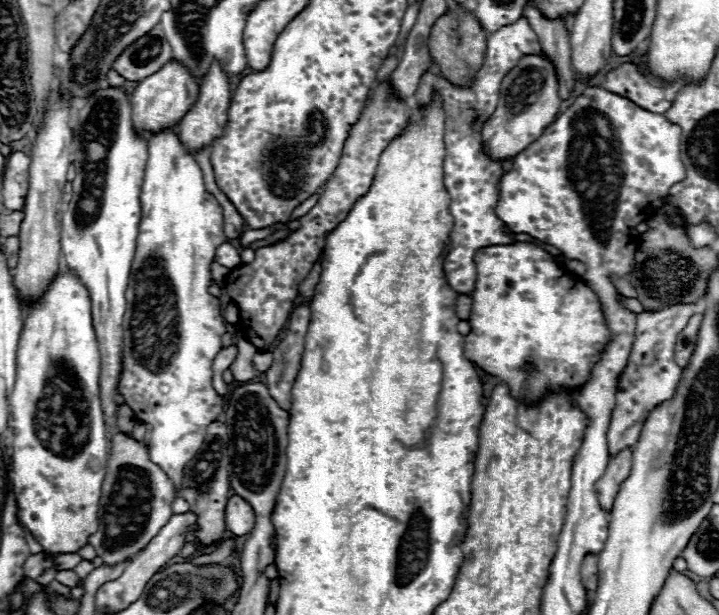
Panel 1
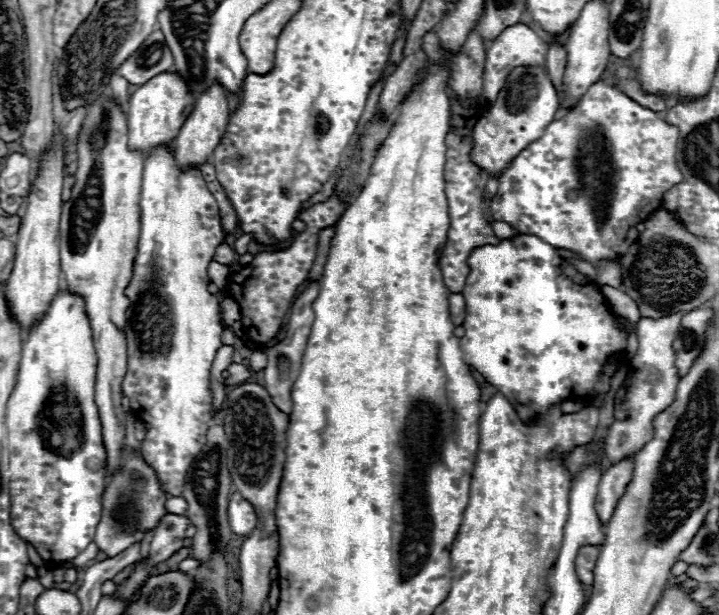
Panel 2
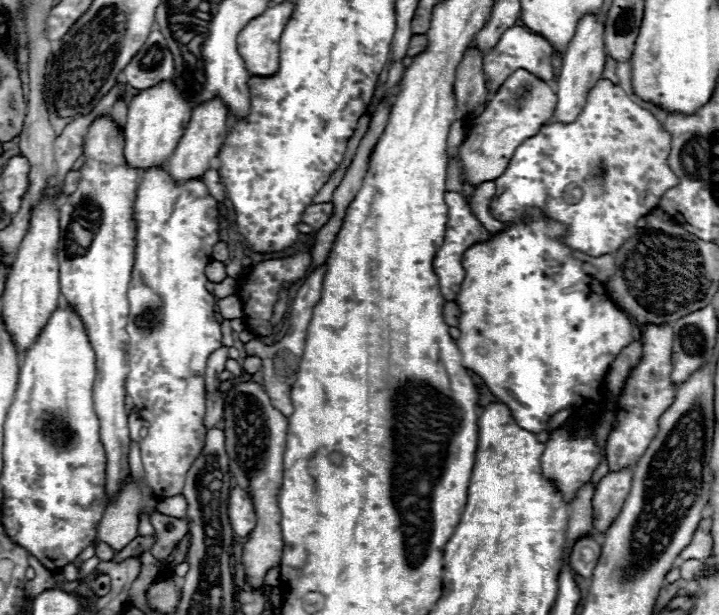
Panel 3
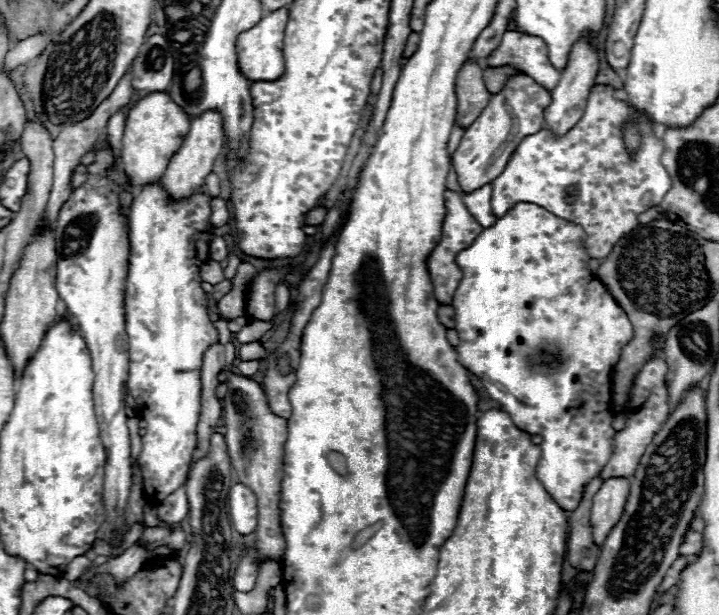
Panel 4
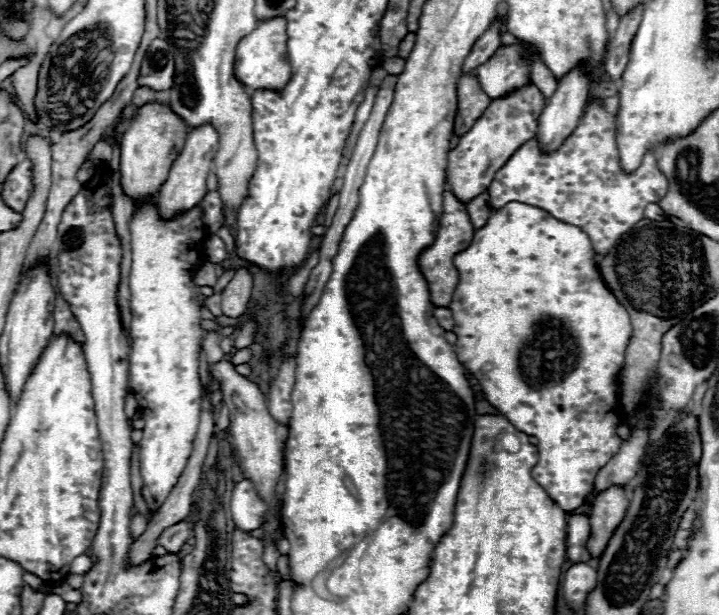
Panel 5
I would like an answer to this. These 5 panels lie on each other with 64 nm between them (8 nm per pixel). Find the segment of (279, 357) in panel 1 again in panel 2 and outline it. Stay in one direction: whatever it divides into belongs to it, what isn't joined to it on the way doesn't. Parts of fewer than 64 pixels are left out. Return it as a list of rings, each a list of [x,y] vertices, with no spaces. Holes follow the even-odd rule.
[[[318,282],[310,284],[308,288],[304,288],[304,292],[294,300],[294,304],[290,308],[290,324],[288,324],[284,340],[280,340],[272,348],[260,348],[268,356],[268,366],[264,368],[264,380],[266,380],[264,388],[268,390],[272,402],[286,414],[292,412],[290,390],[292,390],[292,384],[294,384],[294,380],[296,380],[296,376],[300,372],[300,360],[302,360],[302,354],[304,354],[304,348],[306,348],[306,340],[308,340],[308,334],[310,334],[310,326],[312,326],[312,320],[314,320],[312,302],[316,300],[316,296],[318,296]]]

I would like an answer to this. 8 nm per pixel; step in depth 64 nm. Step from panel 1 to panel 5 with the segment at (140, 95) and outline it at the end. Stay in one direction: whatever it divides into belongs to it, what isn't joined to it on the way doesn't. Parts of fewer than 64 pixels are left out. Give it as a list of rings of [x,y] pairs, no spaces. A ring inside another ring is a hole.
[[[160,102],[144,104],[134,120],[128,124],[122,142],[120,142],[120,174],[122,174],[122,188],[124,192],[138,202],[144,196],[158,194],[160,186],[168,178],[168,170],[182,150],[188,136],[186,122],[170,108]]]

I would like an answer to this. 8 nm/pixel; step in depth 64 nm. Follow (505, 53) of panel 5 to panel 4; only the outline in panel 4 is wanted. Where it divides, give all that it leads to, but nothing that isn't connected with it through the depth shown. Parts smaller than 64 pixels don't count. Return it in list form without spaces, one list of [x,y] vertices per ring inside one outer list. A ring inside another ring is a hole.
[[[506,66],[506,68],[486,68],[484,70],[484,84],[486,84],[490,94],[496,94],[496,92],[502,90],[508,76],[514,76],[514,74],[518,74],[518,72],[510,66]]]

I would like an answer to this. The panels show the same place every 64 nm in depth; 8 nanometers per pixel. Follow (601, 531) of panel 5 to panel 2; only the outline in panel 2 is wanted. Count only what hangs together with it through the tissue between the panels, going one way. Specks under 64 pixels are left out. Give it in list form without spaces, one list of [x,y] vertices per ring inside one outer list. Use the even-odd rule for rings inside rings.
[[[622,458],[618,464],[612,464],[598,482],[598,496],[596,496],[596,510],[602,520],[602,524],[608,524],[608,520],[614,514],[614,508],[620,500],[620,496],[626,490],[626,484],[632,478],[632,460]]]

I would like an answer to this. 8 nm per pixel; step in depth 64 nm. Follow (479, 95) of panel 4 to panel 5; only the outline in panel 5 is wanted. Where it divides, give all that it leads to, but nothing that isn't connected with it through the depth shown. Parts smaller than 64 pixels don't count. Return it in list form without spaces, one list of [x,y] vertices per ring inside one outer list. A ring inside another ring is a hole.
[[[476,72],[462,74],[458,80],[458,86],[456,86],[456,92],[458,92],[458,112],[456,112],[454,132],[462,136],[484,114],[484,110],[490,104],[490,98],[482,92]]]

